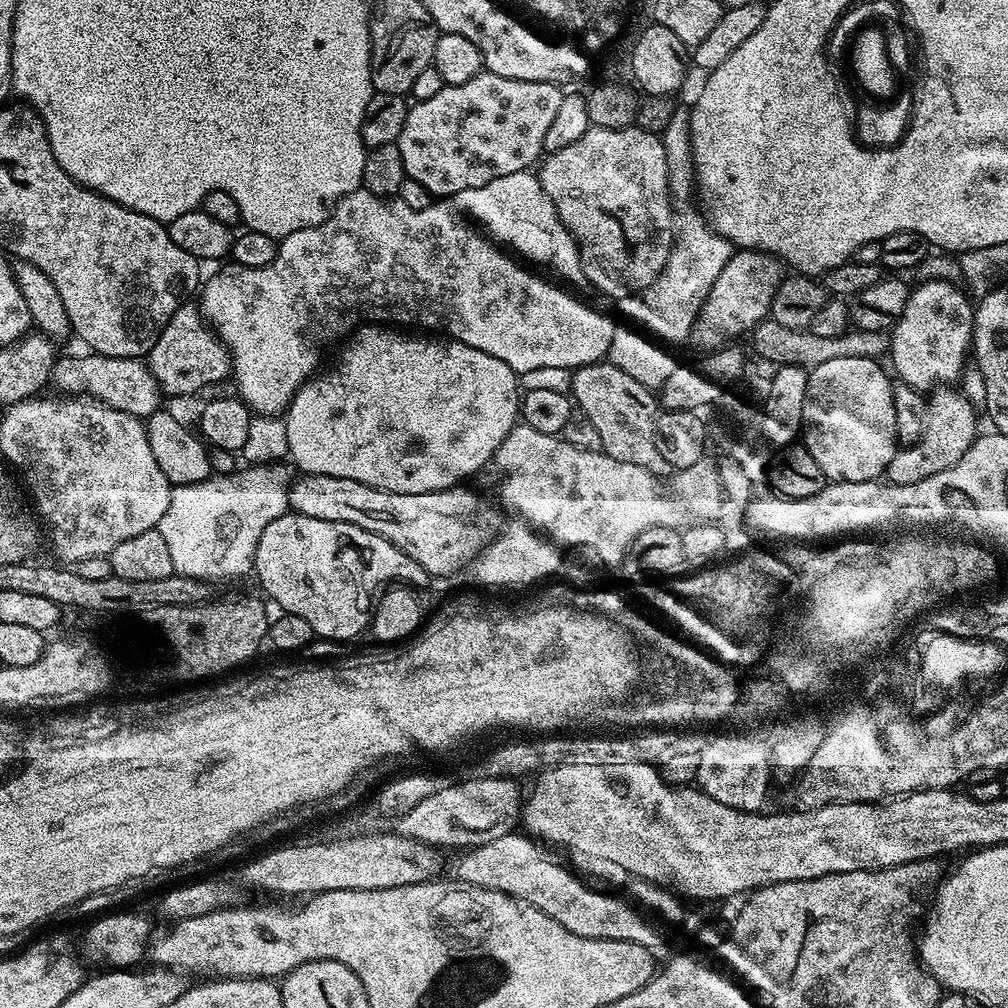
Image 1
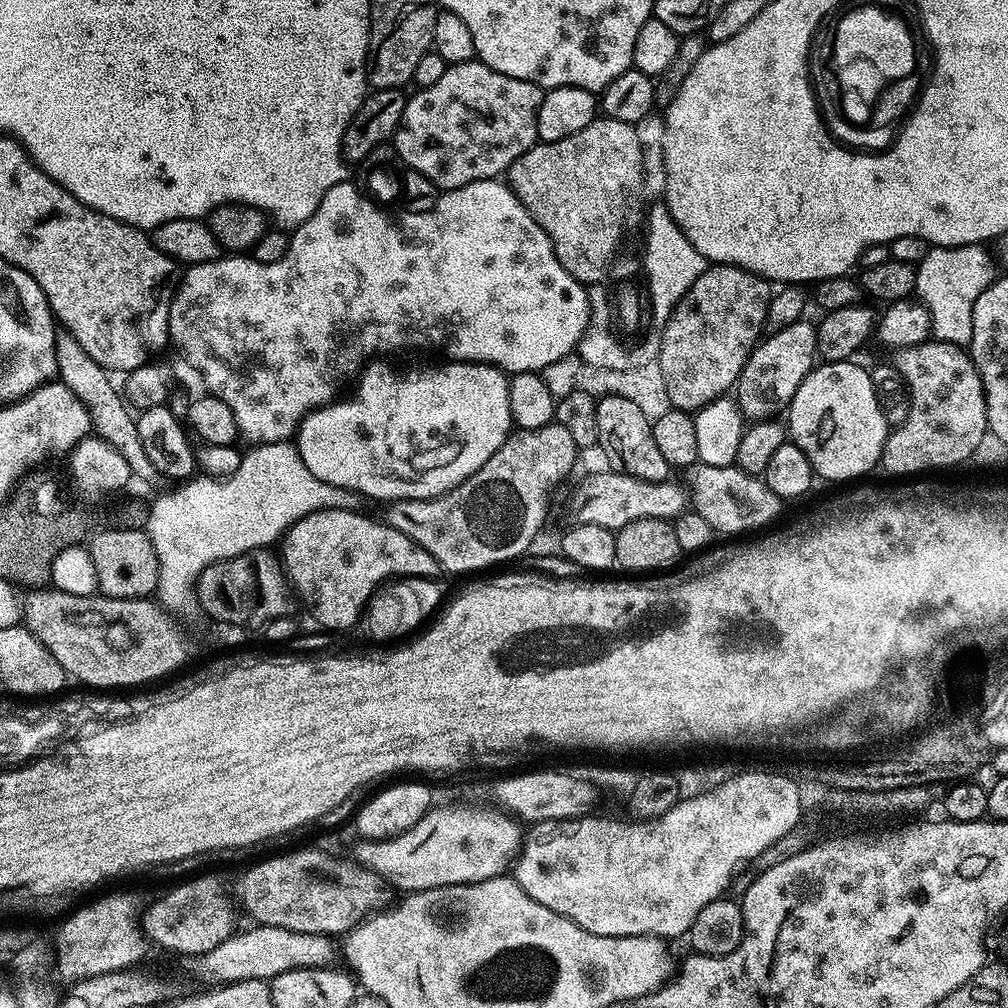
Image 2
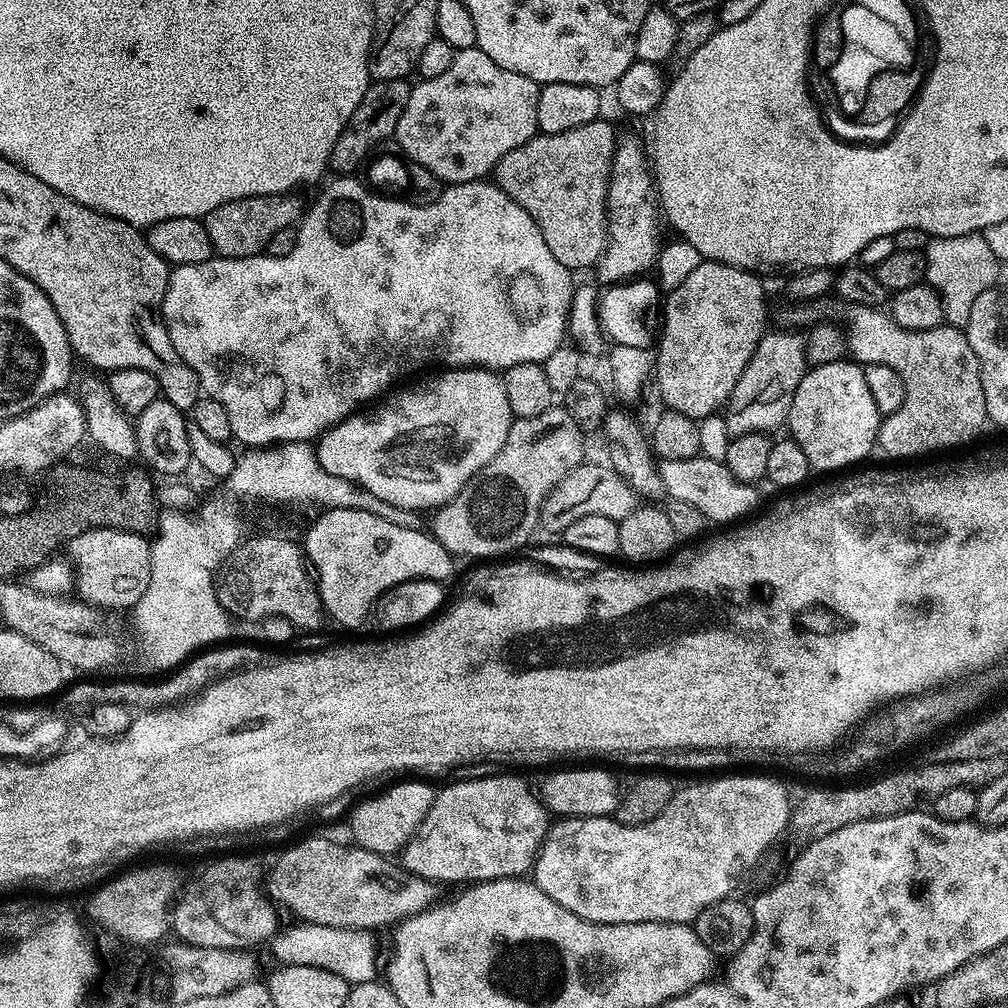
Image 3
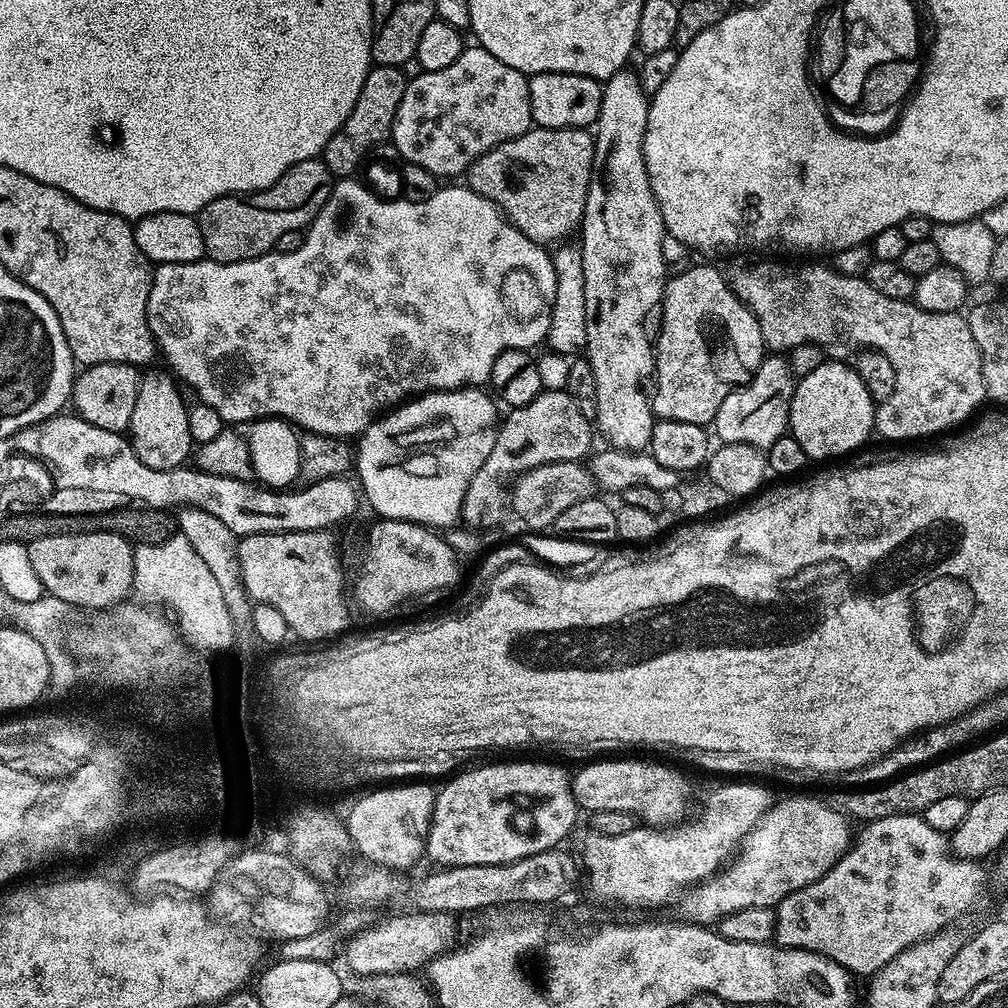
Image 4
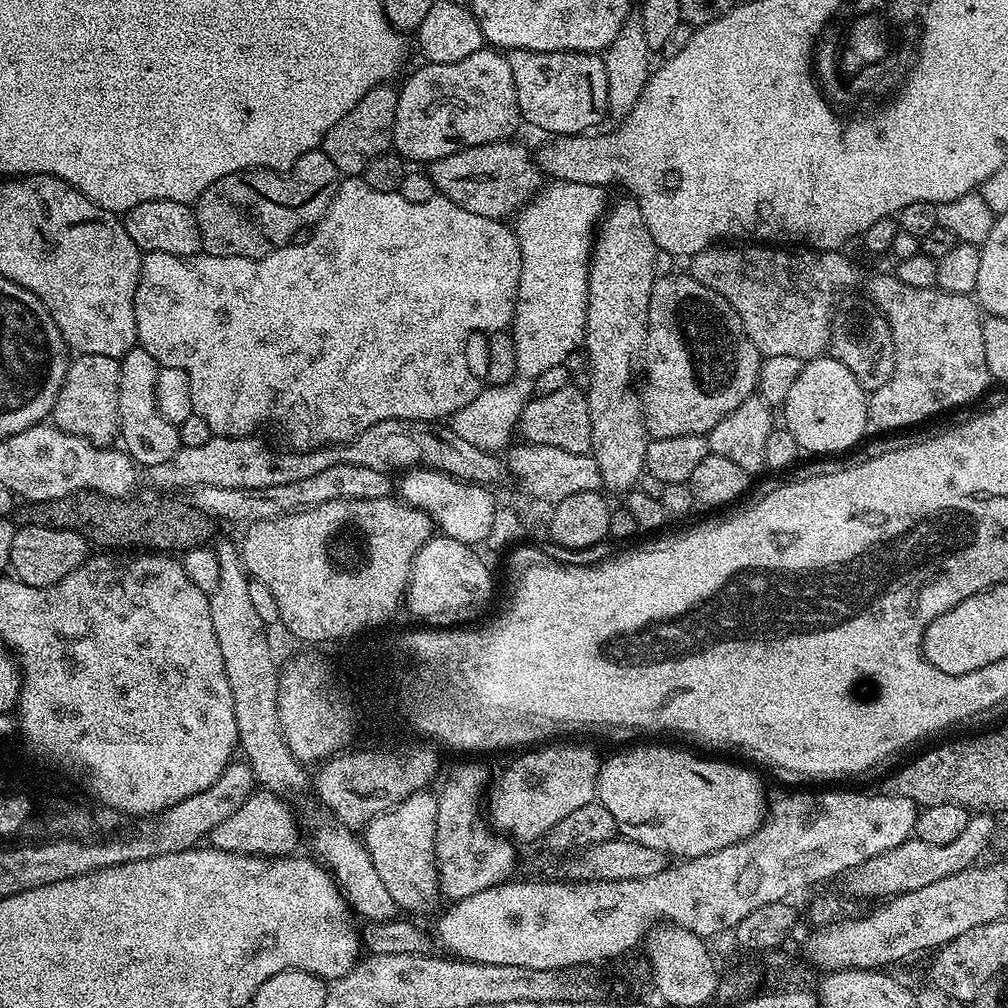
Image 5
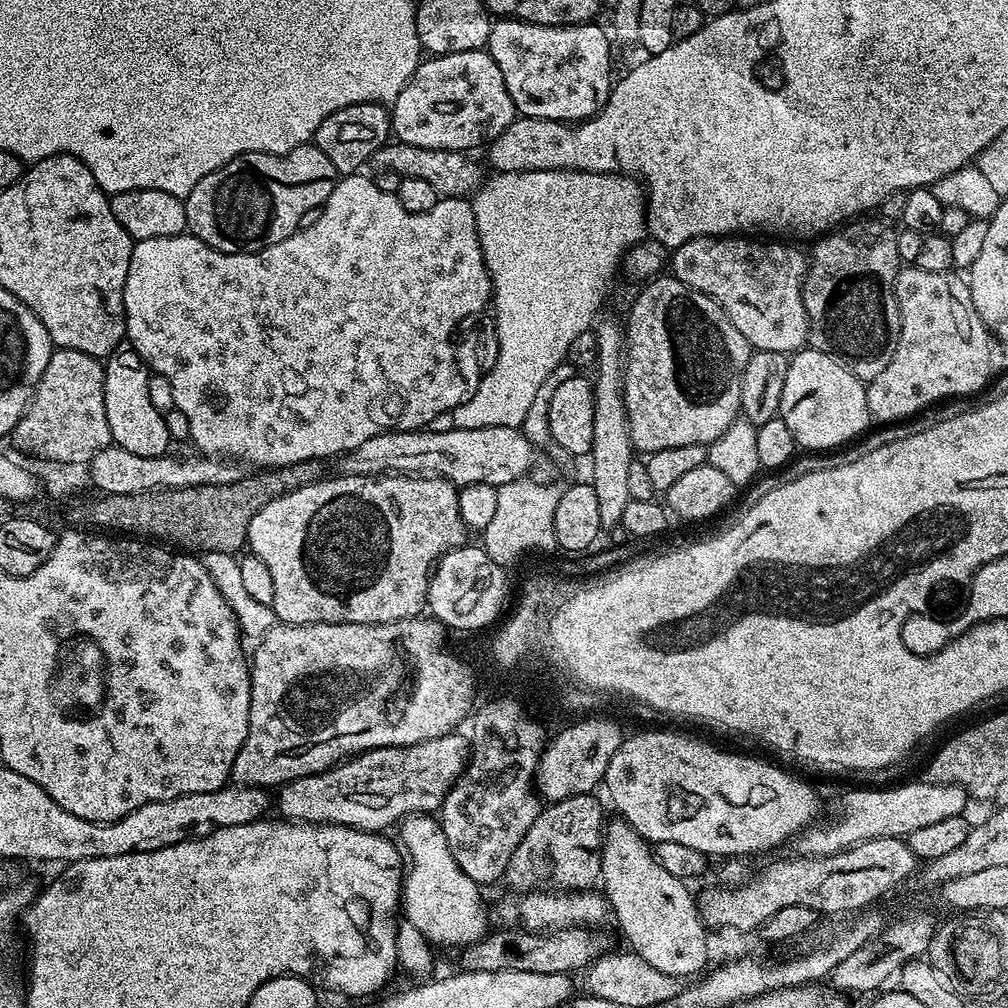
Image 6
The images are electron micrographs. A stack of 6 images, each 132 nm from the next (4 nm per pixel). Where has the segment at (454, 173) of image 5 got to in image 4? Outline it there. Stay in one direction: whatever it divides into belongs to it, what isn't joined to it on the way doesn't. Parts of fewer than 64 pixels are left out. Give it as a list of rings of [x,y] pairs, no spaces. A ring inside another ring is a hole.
[[[533,126],[526,134],[513,140],[494,146],[482,154],[468,167],[466,173],[467,187],[474,189],[482,198],[496,205],[526,238],[541,246],[550,246],[567,232],[575,233],[580,226],[586,206],[586,190],[590,190],[594,146],[596,141],[588,128],[542,128]]]

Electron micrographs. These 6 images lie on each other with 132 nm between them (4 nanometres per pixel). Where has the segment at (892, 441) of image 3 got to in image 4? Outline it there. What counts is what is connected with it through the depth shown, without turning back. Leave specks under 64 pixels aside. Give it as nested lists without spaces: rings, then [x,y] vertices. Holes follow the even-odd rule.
[[[760,258],[757,264],[736,264],[732,269],[727,269],[726,279],[728,288],[735,294],[745,306],[752,311],[758,326],[762,330],[765,349],[776,354],[786,354],[794,346],[803,344],[813,344],[824,349],[825,353],[844,352],[847,348],[855,349],[856,340],[865,340],[869,349],[886,354],[890,358],[890,363],[894,365],[895,385],[894,394],[890,398],[879,401],[876,404],[876,422],[874,425],[875,435],[885,436],[888,440],[920,440],[923,436],[932,436],[935,432],[944,432],[947,428],[952,428],[955,424],[960,424],[980,403],[985,403],[986,393],[984,391],[984,375],[982,374],[982,358],[978,350],[978,342],[974,342],[974,334],[970,334],[970,326],[967,319],[960,312],[931,312],[919,308],[912,300],[899,300],[898,298],[888,298],[878,290],[863,276],[847,276],[842,274],[835,266],[828,268],[824,264],[804,264],[808,262],[788,262],[783,264],[780,258]]]

